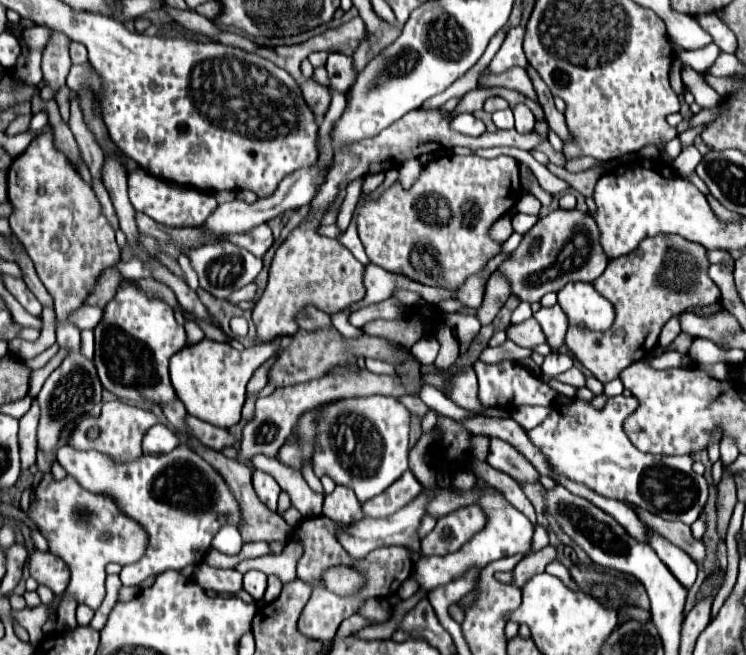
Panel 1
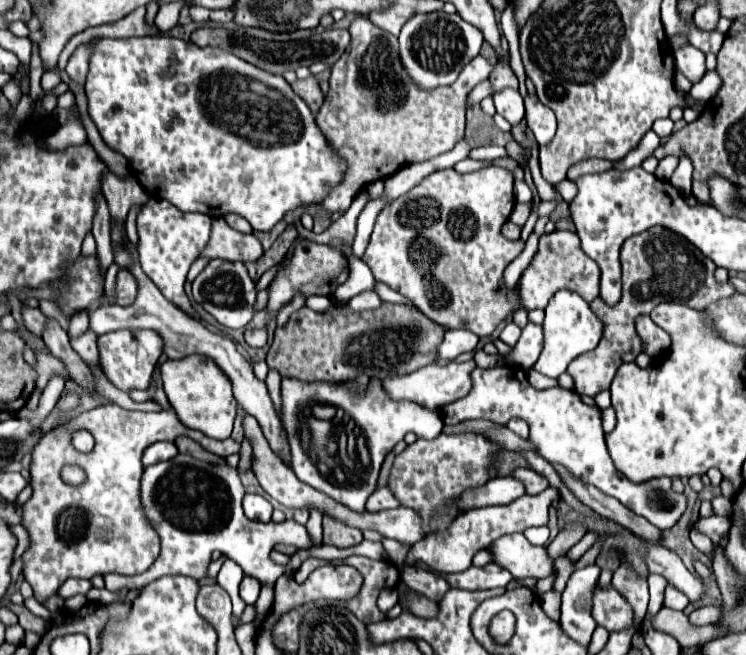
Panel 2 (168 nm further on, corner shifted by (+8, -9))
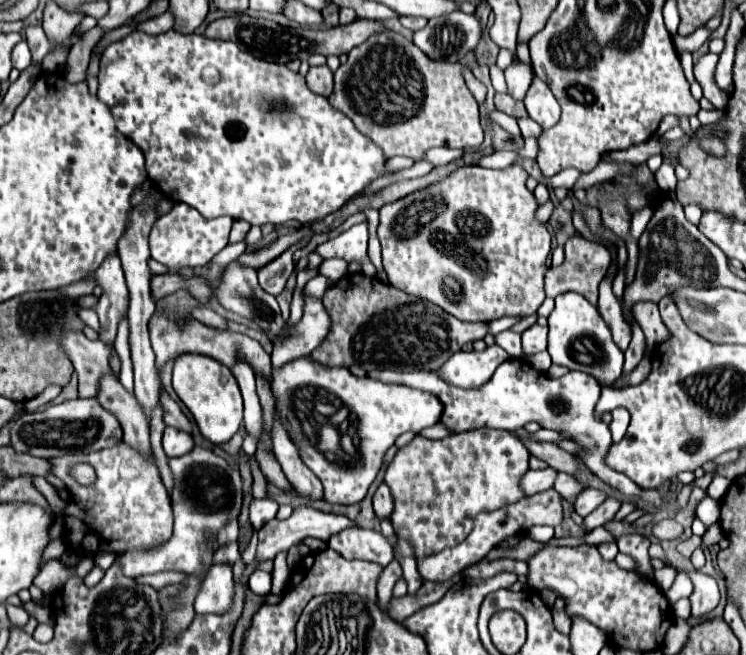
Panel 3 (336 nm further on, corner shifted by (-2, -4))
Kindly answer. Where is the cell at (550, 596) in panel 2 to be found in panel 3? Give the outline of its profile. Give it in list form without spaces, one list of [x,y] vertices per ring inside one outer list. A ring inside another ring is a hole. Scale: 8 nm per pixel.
[[[552,609],[552,615],[554,615],[554,625],[556,629],[560,629],[562,633],[570,633],[570,617],[566,615],[564,609]]]

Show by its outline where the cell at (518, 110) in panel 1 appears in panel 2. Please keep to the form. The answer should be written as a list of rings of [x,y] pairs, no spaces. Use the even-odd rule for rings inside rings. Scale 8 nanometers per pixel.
[[[504,88],[502,92],[494,94],[494,104],[500,116],[504,116],[512,126],[522,122],[524,118],[524,102],[522,94],[514,88]]]

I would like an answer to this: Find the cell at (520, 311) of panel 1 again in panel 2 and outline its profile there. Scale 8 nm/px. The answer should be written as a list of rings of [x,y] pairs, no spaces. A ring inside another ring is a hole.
[[[508,322],[508,324],[506,324],[506,328],[500,332],[500,336],[498,336],[498,338],[500,338],[504,344],[514,346],[514,344],[518,342],[518,338],[520,338],[520,332],[522,332],[522,330],[520,330],[514,322]]]

